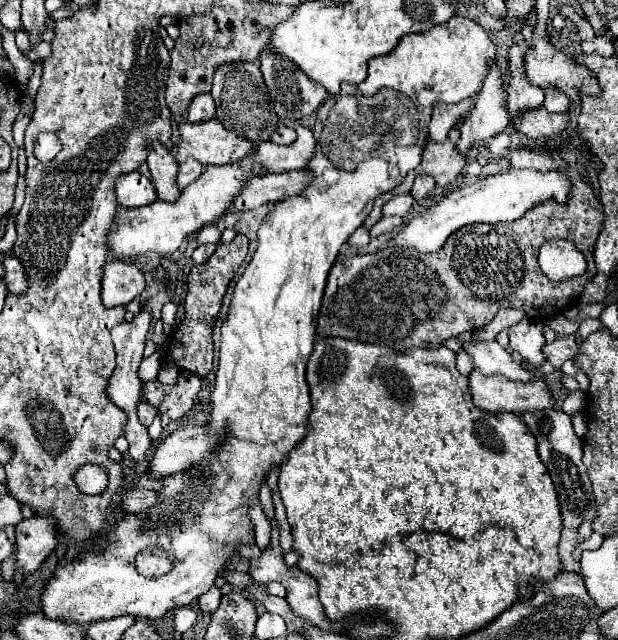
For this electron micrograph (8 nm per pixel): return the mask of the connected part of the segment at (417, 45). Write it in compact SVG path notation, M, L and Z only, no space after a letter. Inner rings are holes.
M452 16L448 22L444 24L438 24L426 32L414 32L414 34L406 34L400 38L398 46L394 48L394 52L390 52L390 56L384 56L384 58L372 58L368 62L368 76L364 82L360 84L342 84L342 90L338 96L328 96L326 102L318 108L316 112L316 126L314 126L314 138L316 138L316 154L314 158L310 160L308 168L316 174L316 178L312 180L312 184L298 196L286 196L284 200L276 202L274 204L274 210L266 214L266 220L264 224L260 226L258 230L258 248L250 260L250 264L246 266L246 270L242 272L242 276L236 280L236 286L234 286L234 294L232 294L232 300L230 300L230 308L228 308L228 316L222 324L222 340L220 340L220 360L218 360L218 372L216 372L216 384L214 384L214 392L210 396L212 400L212 412L210 412L210 424L214 424L214 428L226 428L226 440L222 440L222 448L220 452L216 452L216 464L214 464L214 456L210 456L210 468L214 468L214 472L218 472L218 484L214 484L214 488L210 488L210 496L206 496L206 500L202 500L202 504L198 504L198 508L194 508L194 516L190 516L190 524L146 524L146 518L142 520L142 516L134 516L134 514L126 514L124 520L118 520L108 536L106 536L106 548L104 550L96 550L96 552L86 552L84 558L68 564L66 568L60 568L56 572L56 576L50 580L50 584L46 586L44 594L42 594L42 612L46 618L58 618L62 622L80 622L80 624L90 624L90 622L98 622L98 620L110 620L110 618L118 618L118 616L124 616L124 614L130 614L130 616L136 616L136 618L148 618L148 620L156 620L156 618L162 618L168 610L176 608L176 606L188 606L192 604L198 596L202 596L204 592L208 592L214 584L214 578L218 576L218 572L230 562L230 556L236 552L236 546L240 542L250 542L254 540L254 534L252 534L252 522L248 518L248 500L252 496L258 494L258 486L260 482L266 478L268 470L272 464L280 466L280 462L284 460L284 456L288 456L288 452L304 438L306 434L306 420L308 420L308 414L310 414L310 392L308 392L308 384L304 380L304 374L306 374L306 364L308 364L308 358L312 354L314 347L314 334L316 334L317 317L321 308L322 297L324 294L324 286L326 286L326 278L328 278L328 272L338 256L338 250L340 246L350 238L350 234L366 220L366 216L370 214L370 208L374 204L374 200L384 194L384 192L390 192L392 188L396 188L398 184L404 182L406 174L410 170L414 170L420 160L422 160L422 150L426 146L426 140L428 140L428 122L430 122L430 112L432 112L432 104L434 102L446 102L446 104L456 104L464 98L472 98L476 96L482 86L484 86L484 80L490 72L490 64L494 62L496 58L496 46L494 42L490 40L490 36L486 34L486 30L470 20L470 18L464 18L464 16ZM374 158L380 158L380 160L386 160L388 162L388 170L360 170L360 164L366 162L366 160L374 160ZM154 544L158 548L164 548L164 550L170 550L170 554L174 556L174 566L168 574L160 576L160 578L146 578L142 574L136 572L136 566L134 566L134 558L136 554L140 552L152 552L154 550Z

